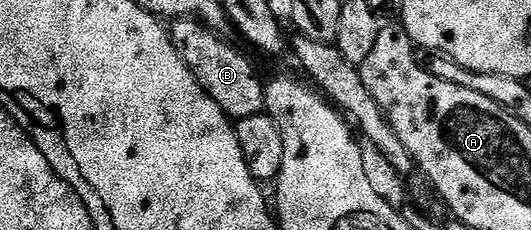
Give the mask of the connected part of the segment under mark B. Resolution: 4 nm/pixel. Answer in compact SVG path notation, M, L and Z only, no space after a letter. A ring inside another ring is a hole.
M186 17L175 19L171 23L173 44L183 57L187 69L195 73L199 85L223 109L230 120L236 121L243 117L255 117L265 111L265 83L257 76L253 63L237 47L232 47L224 38L224 34L213 31L200 19Z

